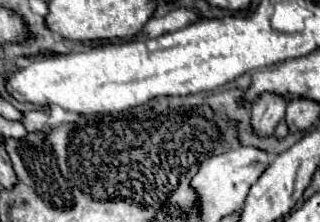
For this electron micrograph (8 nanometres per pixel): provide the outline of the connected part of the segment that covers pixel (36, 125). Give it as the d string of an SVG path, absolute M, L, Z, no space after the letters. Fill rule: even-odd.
M28 112L23 114L22 124L28 132L40 131L44 134L50 134L50 124L48 118L40 112Z

